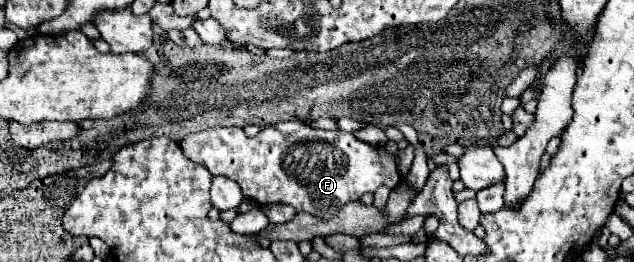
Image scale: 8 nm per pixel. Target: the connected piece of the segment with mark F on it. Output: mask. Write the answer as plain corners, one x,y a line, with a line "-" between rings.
280,121
276,125
264,127
256,137
246,137
238,127
214,127
184,137
180,147
188,159
204,165
212,175
234,179
246,199
252,199
258,205
286,203
296,211
304,211
322,219
330,219
342,205
360,199
364,193
374,193
380,185
388,185
390,189
398,185
396,159
388,155
384,147
372,147
346,131
314,129
302,121

